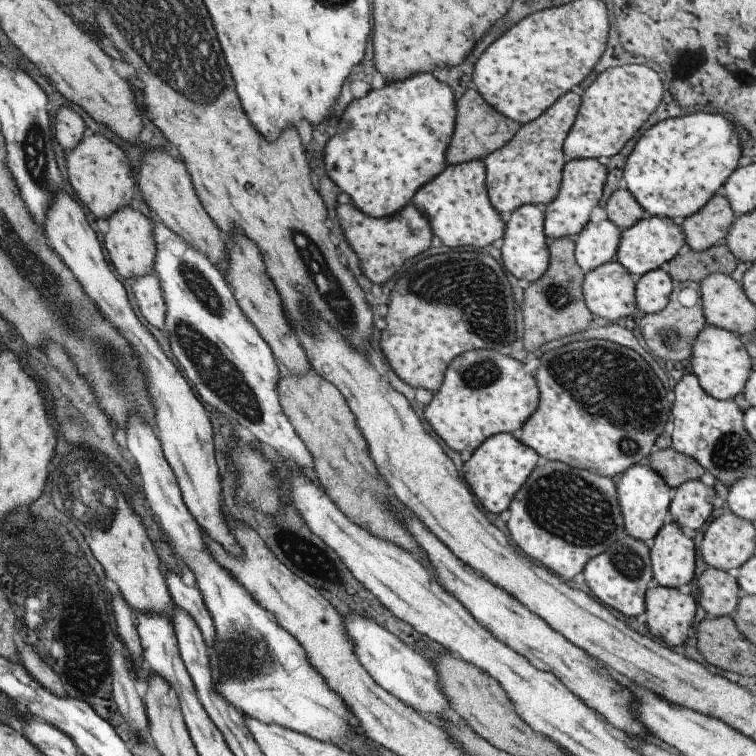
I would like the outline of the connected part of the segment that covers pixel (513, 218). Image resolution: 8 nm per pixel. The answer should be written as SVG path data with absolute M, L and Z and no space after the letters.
M522 205L506 217L506 230L502 237L502 265L512 276L528 282L538 280L550 264L549 247L544 234L544 212L537 205Z

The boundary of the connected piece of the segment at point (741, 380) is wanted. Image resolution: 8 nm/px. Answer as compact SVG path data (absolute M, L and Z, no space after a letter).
M706 325L692 346L692 372L700 386L718 400L732 400L742 393L752 371L751 357L739 337L729 330Z

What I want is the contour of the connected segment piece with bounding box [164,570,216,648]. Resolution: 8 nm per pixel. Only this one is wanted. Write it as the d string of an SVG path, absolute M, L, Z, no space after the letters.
M164 570L164 576L173 601L194 618L194 622L198 624L198 628L202 632L207 648L212 648L216 630L214 630L212 616L204 604L202 593L198 590L197 585L184 584L184 580L179 575L169 570Z

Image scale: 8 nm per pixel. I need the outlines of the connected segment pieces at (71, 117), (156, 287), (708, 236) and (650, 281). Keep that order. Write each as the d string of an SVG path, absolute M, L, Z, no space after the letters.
M70 108L58 110L54 118L54 130L54 138L65 151L74 150L89 132L82 116Z
M155 273L138 276L132 284L138 310L152 326L165 331L166 302L162 296L162 286Z
M721 192L714 195L696 214L679 221L686 236L686 247L705 251L724 242L736 217L726 196Z
M661 268L647 272L636 283L637 307L646 314L664 310L670 300L675 283L671 276Z

